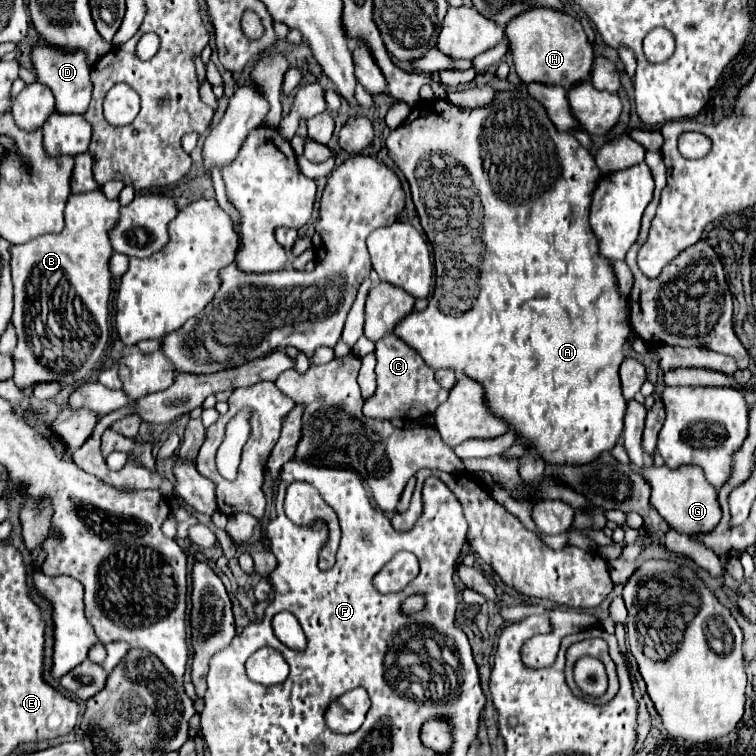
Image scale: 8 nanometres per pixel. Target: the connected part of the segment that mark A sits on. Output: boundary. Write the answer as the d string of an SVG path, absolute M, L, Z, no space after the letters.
M524 88L500 90L494 100L486 106L462 110L448 100L420 100L406 122L402 122L396 130L386 138L388 156L396 162L396 166L404 172L410 182L412 200L416 204L422 228L426 232L428 242L434 248L434 260L438 262L438 276L442 276L442 292L434 292L428 308L422 312L412 312L406 316L394 330L398 338L402 338L408 346L412 346L422 360L434 368L450 368L454 372L464 372L472 380L478 380L486 390L488 408L508 420L512 430L520 434L522 440L530 440L532 448L550 464L586 464L600 456L604 450L612 450L622 434L622 420L626 412L626 400L620 390L618 368L624 360L624 342L630 328L630 312L628 302L624 302L618 294L618 282L612 264L598 252L596 238L590 232L588 244L588 208L592 202L592 192L602 176L598 170L594 156L588 154L586 148L572 134L562 134L554 128L552 120L546 114L546 108L532 98Z

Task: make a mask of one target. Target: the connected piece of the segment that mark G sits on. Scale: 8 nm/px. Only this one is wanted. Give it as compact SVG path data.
M648 466L646 468L646 480L652 488L650 502L660 512L660 516L668 522L670 528L674 528L680 534L692 536L694 532L710 532L722 518L720 502L718 502L718 490L708 484L704 472L696 466L682 466L678 470L670 470L668 466Z

